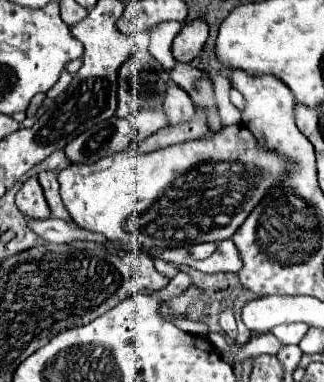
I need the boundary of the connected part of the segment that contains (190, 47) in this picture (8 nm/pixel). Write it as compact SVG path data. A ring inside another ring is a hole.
M188 21L178 37L172 41L172 55L176 61L190 63L204 47L208 39L208 25L206 21Z

